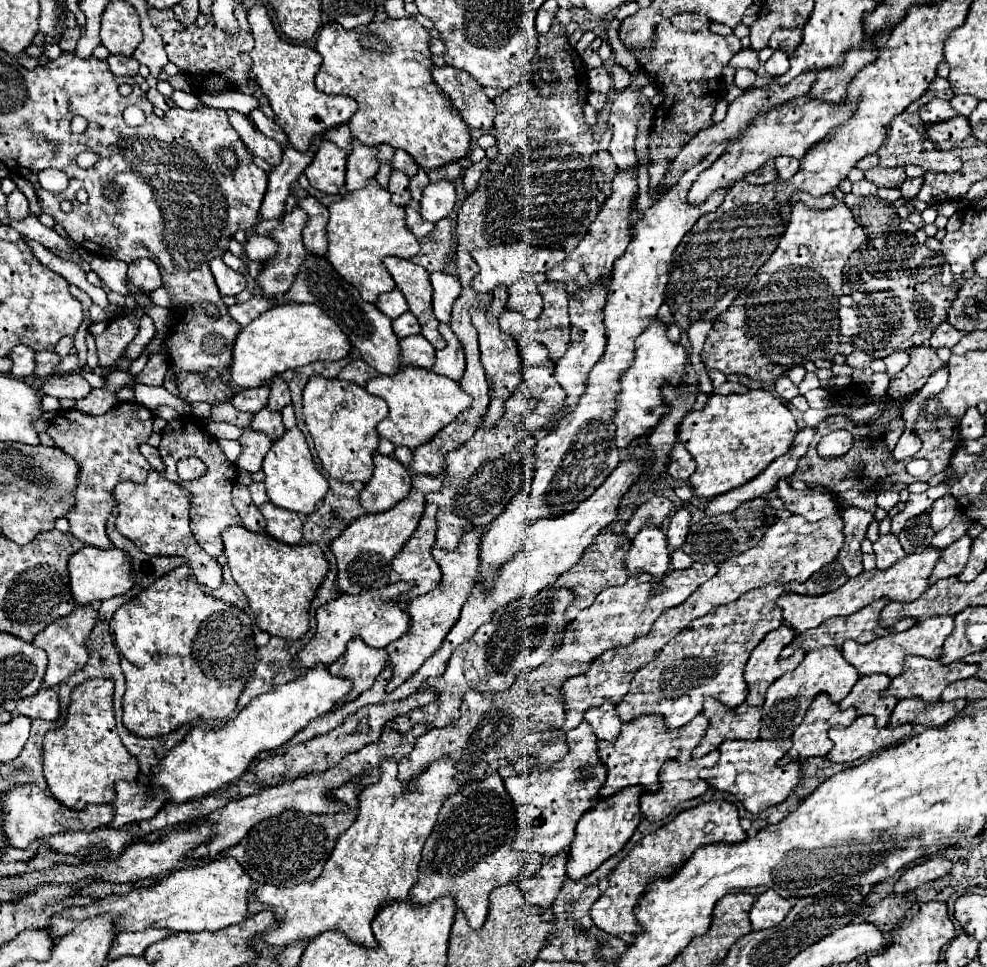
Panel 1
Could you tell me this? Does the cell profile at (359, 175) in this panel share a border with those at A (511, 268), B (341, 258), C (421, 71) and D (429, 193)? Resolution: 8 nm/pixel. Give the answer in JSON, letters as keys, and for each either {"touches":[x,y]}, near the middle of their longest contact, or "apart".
{"A":"apart","B":{"touches":[359,188]},"C":{"touches":[366,144]},"D":"apart"}

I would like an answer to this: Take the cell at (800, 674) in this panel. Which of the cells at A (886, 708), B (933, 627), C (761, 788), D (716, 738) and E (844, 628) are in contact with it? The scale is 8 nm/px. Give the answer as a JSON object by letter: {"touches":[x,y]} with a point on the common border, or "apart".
{"A":{"touches":[849,691]},"B":{"touches":[848,662]},"C":{"touches":[775,738]},"D":{"touches":[761,721]},"E":{"touches":[823,646]}}

